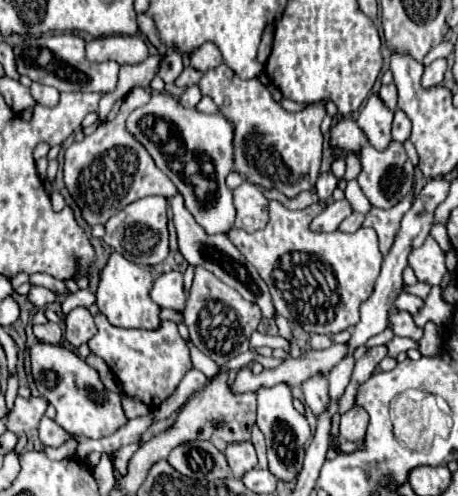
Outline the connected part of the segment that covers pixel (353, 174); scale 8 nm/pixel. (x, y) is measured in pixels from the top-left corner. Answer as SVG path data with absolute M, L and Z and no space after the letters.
M348 152L346 154L346 180L352 180L352 178L358 178L358 172L362 170L360 166L360 156L358 152Z

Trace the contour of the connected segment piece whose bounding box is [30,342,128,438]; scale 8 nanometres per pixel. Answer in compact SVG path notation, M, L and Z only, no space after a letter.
M38 342L30 348L30 364L40 396L46 398L58 412L56 422L76 438L104 438L128 422L120 406L120 396L106 390L98 378L98 372L76 352L64 346Z

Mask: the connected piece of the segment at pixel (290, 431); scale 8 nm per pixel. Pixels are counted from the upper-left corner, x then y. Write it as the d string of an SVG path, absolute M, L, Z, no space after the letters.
M276 384L274 388L260 388L258 396L258 428L266 436L268 446L268 468L278 480L292 480L302 470L304 444L310 438L310 426L306 416L292 406L292 392L288 384Z

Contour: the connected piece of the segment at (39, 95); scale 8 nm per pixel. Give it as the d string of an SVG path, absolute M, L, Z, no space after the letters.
M34 82L34 84L30 86L30 92L32 92L34 100L36 100L38 104L42 104L42 106L52 108L52 106L58 104L60 92L58 92L56 88L52 88L52 86L44 86L44 84L40 84L40 82Z

